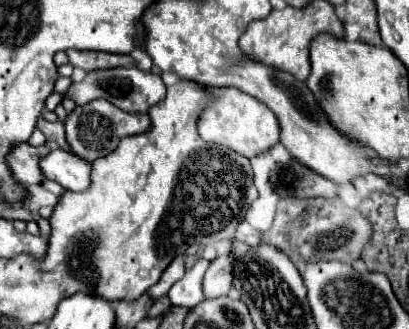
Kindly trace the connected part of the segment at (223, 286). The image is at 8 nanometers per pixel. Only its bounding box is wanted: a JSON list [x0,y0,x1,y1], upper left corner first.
[203,254,231,298]

